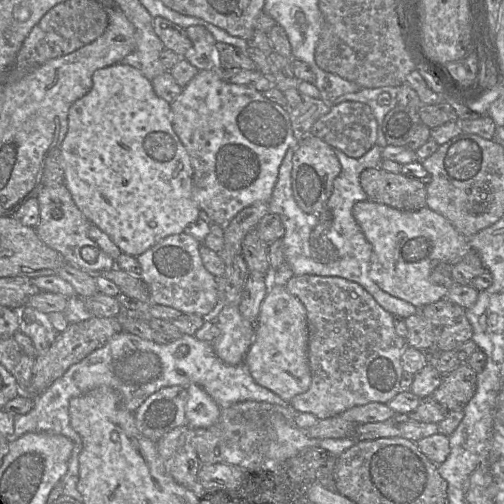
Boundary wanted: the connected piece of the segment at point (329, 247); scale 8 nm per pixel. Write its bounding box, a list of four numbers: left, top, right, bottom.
[310,209,338,263]

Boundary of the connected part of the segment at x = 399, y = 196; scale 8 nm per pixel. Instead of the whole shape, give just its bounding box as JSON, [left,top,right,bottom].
[360,167,427,212]

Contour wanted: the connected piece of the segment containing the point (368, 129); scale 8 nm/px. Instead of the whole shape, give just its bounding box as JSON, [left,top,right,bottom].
[310,101,377,158]

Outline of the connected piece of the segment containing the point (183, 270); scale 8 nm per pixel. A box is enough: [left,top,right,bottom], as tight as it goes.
[137,232,218,317]

